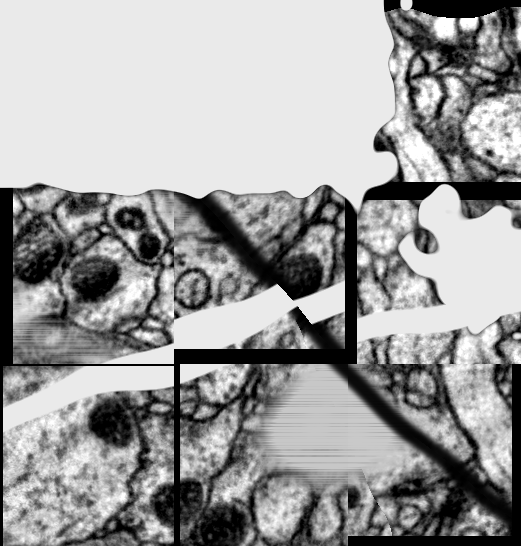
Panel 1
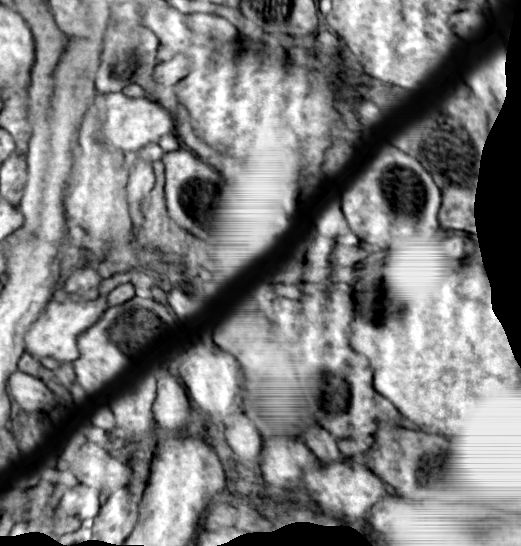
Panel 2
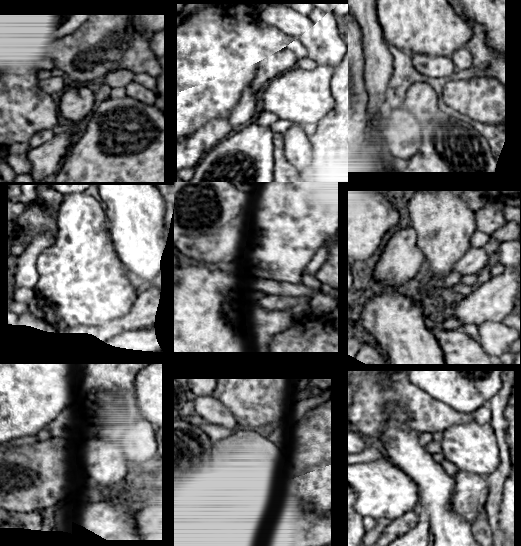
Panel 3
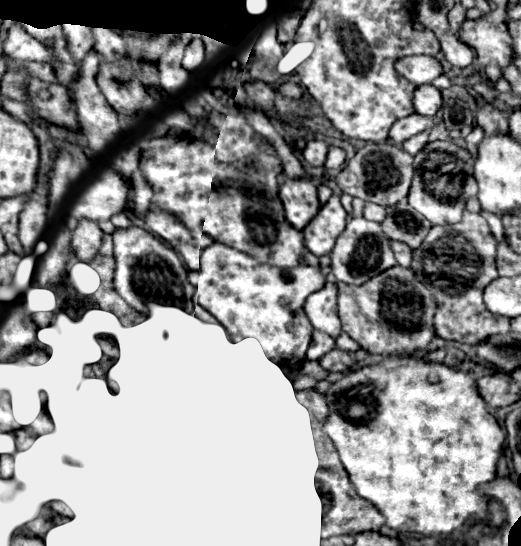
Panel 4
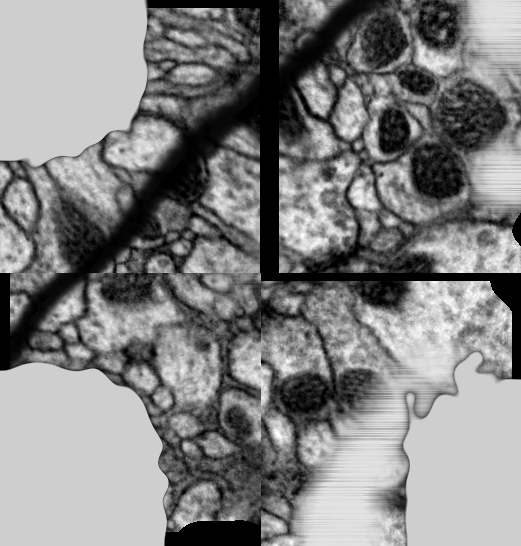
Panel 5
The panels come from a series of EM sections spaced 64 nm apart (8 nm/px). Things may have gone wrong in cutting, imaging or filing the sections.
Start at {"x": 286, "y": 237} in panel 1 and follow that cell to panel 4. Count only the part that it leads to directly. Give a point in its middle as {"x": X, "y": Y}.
{"x": 143, "y": 190}

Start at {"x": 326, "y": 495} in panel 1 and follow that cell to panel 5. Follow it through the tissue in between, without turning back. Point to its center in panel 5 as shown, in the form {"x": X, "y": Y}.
{"x": 245, "y": 420}

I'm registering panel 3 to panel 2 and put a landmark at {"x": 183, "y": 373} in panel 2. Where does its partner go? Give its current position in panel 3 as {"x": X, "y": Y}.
{"x": 386, "y": 223}

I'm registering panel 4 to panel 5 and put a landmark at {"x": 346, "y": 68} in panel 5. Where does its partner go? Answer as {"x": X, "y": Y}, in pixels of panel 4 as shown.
{"x": 332, "y": 187}

